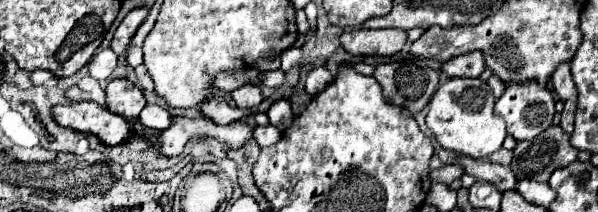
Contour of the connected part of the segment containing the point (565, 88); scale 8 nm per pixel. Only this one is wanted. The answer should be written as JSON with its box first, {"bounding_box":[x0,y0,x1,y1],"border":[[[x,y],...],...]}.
{"bounding_box":[552,63,578,133],"border":[[[562,63],[554,75],[552,75],[552,87],[556,91],[556,95],[560,97],[560,101],[564,103],[564,111],[562,111],[562,121],[560,127],[566,133],[574,131],[574,111],[576,111],[576,99],[578,99],[578,91],[570,73],[570,65]]]}

